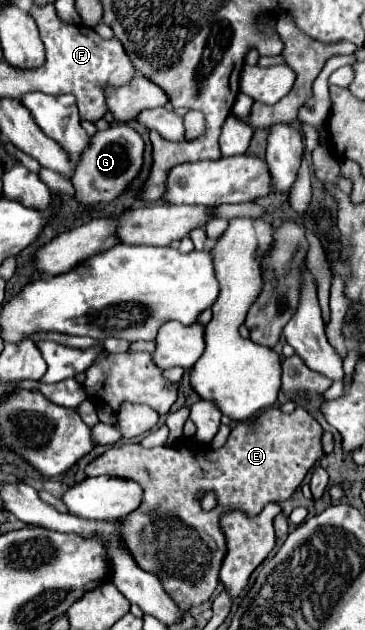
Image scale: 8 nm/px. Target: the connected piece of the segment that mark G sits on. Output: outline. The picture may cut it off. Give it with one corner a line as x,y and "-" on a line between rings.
127,123
111,125
105,131
97,131
79,161
75,175
71,177
71,183
75,187
75,199
85,207
115,201
129,189
133,179
139,175
143,167
143,151
145,143
141,135

